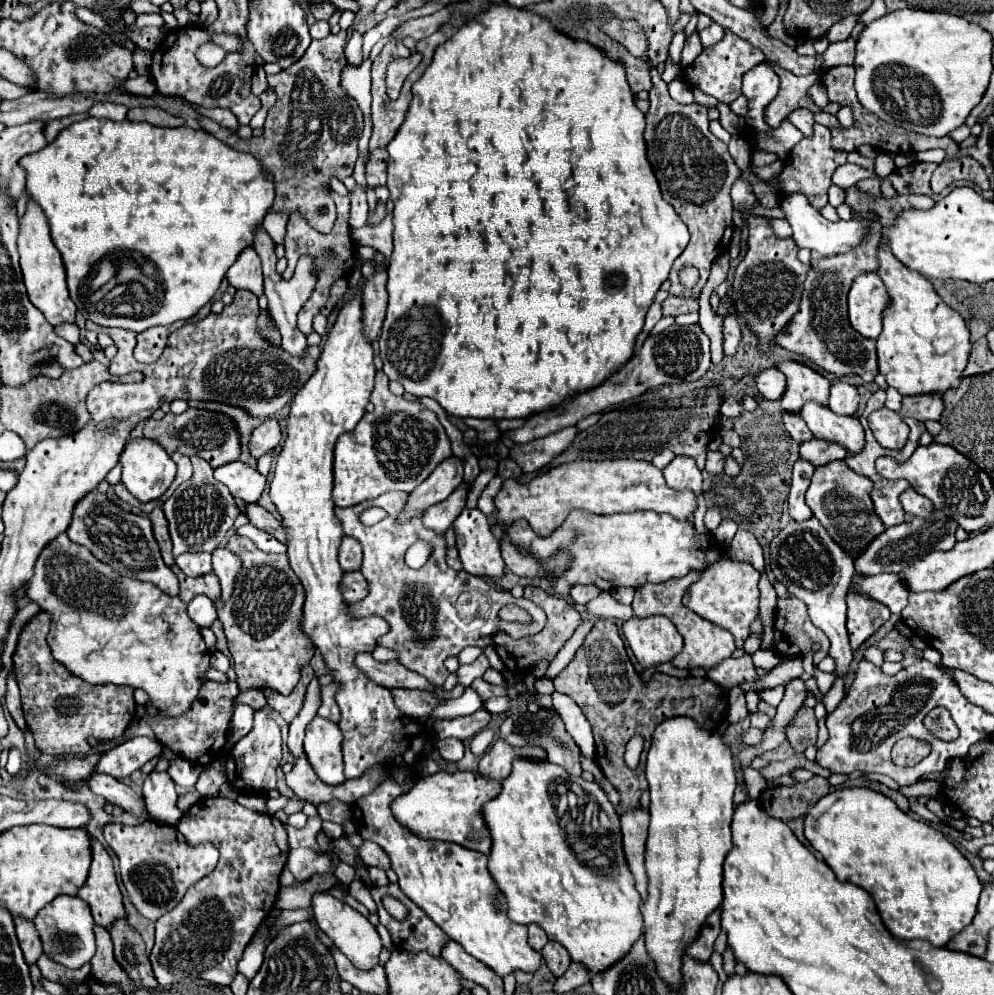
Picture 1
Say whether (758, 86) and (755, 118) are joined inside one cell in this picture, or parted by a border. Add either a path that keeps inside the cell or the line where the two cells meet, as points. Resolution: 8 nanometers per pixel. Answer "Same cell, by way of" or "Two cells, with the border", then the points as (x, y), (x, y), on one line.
Same cell, by way of (758, 102)

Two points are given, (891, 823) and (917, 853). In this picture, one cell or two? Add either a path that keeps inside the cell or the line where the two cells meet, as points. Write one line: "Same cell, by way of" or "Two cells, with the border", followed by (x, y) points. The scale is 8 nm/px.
Same cell, by way of (904, 840)

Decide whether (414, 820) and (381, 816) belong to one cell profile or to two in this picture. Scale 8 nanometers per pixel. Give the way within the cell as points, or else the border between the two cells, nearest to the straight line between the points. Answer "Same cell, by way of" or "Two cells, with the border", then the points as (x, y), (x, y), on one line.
Two cells, with the border (415, 781), (409, 791), (402, 793), (402, 795), (396, 797), (390, 803), (390, 809), (396, 821), (410, 831), (412, 835), (420, 839), (448, 842)

